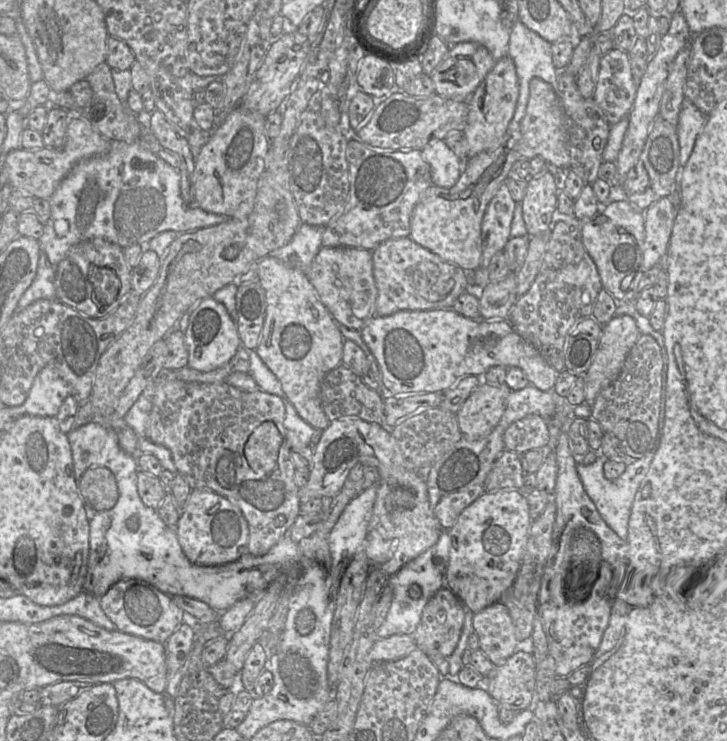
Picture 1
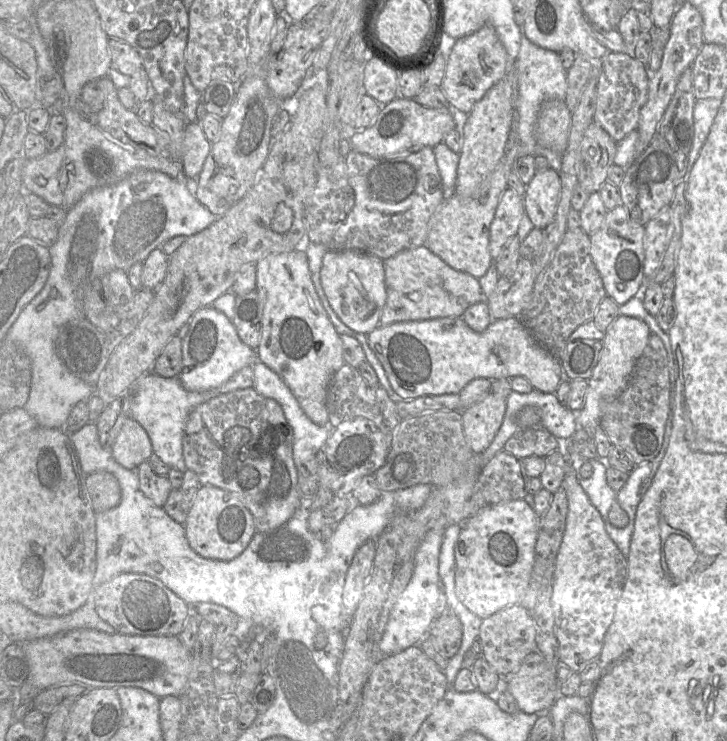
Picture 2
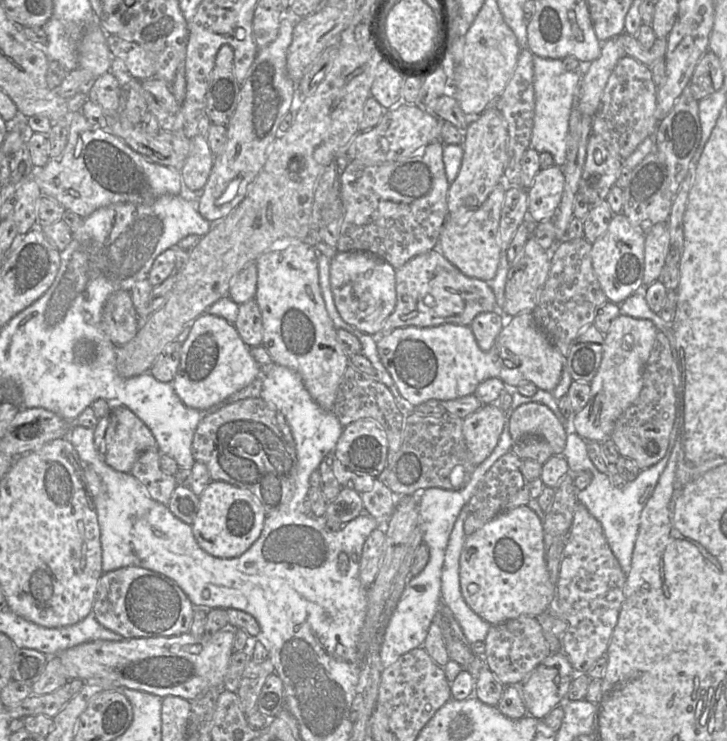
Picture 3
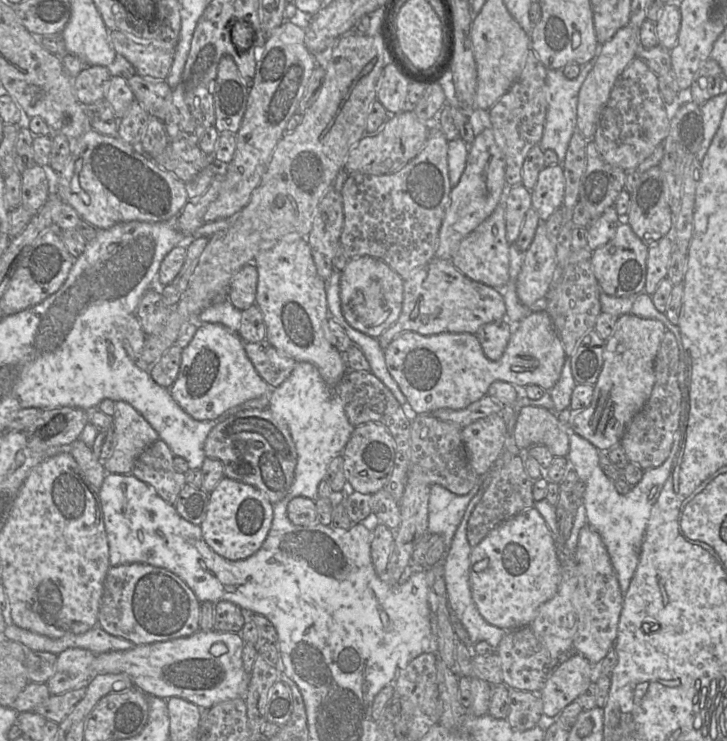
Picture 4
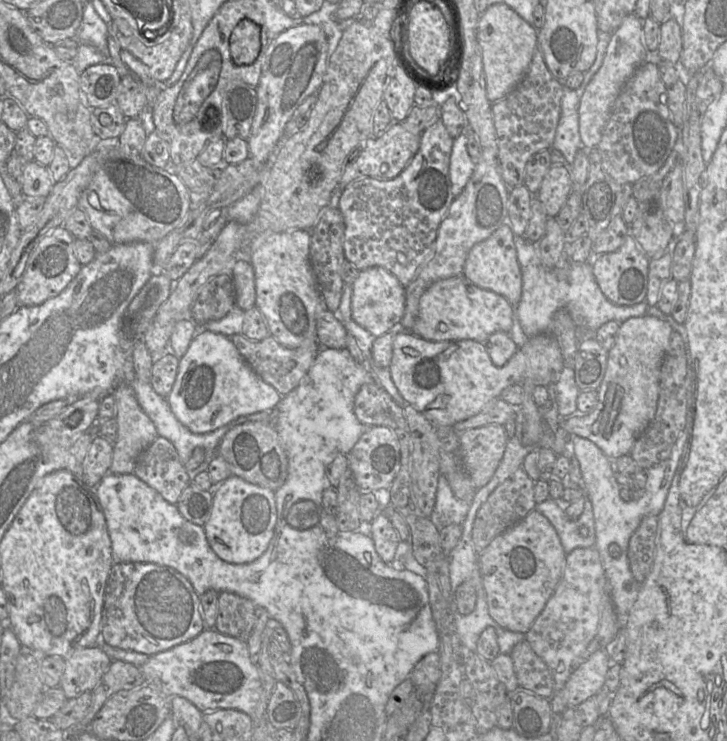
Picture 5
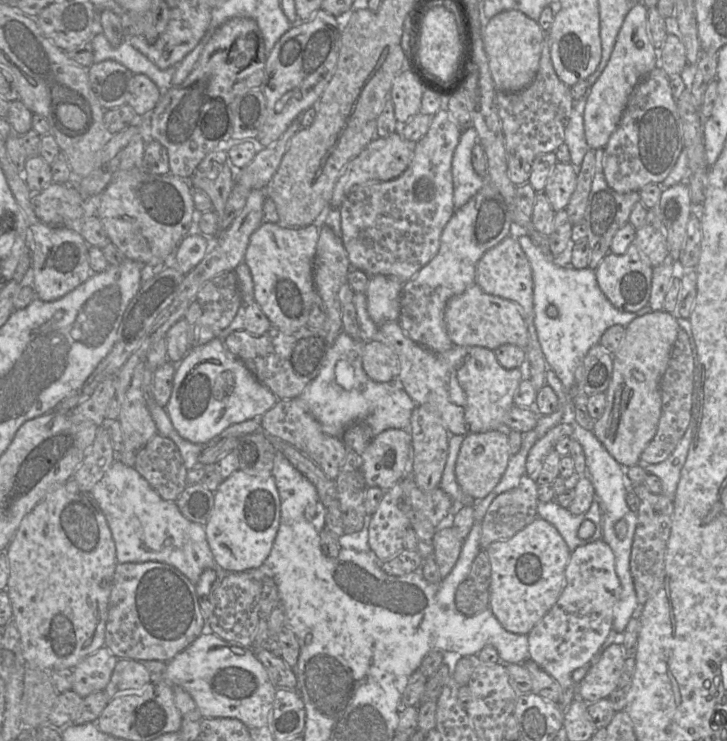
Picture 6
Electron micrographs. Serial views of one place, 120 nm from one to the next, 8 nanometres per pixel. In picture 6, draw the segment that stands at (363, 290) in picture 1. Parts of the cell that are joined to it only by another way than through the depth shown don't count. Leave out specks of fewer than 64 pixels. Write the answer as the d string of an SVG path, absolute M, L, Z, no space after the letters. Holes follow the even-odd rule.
M369 276L365 290L367 312L378 328L385 323L398 321L402 285L393 277Z

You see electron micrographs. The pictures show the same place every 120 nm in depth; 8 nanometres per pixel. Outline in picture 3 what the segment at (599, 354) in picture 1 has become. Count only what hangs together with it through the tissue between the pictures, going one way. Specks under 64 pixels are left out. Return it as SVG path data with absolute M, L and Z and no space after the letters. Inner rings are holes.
M619 315L613 321L605 334L600 366L590 382L589 402L573 416L571 430L586 441L611 439L617 419L634 403L642 390L644 369L658 332L654 323L648 319Z

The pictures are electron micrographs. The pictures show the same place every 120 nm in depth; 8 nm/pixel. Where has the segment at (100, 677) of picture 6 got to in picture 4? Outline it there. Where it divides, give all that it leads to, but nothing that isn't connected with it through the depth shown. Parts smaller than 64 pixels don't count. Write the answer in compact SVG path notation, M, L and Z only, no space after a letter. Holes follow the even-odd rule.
M68 648L57 655L54 675L46 682L51 695L86 688L93 674L95 654L82 648Z

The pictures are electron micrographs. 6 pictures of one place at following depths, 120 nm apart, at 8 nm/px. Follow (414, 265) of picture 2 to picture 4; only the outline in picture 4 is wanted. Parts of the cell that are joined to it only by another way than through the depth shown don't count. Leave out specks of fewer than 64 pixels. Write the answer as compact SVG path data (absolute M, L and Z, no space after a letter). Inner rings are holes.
M434 257L404 280L402 310L397 321L377 339L382 349L405 331L429 336L442 332L476 334L484 324L506 318L503 295L495 288L473 281L449 260Z

